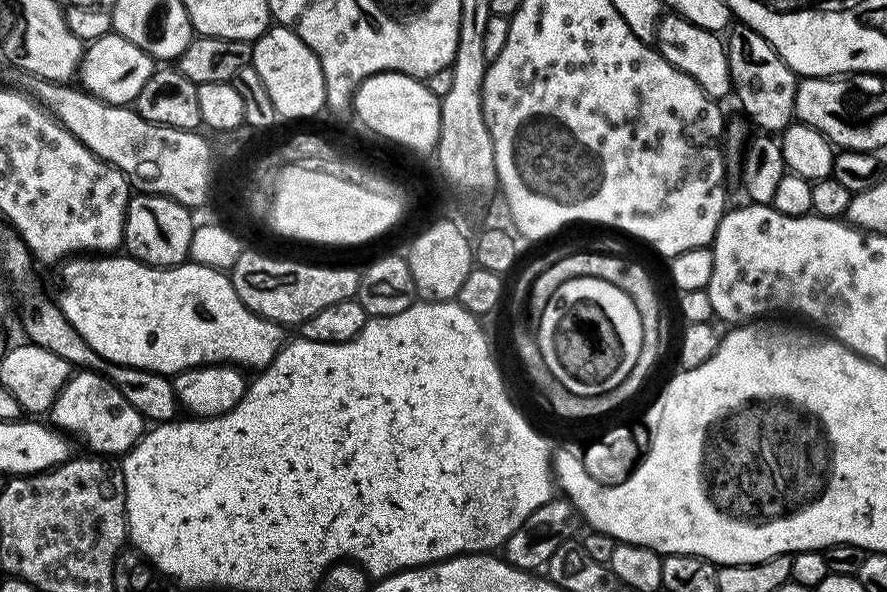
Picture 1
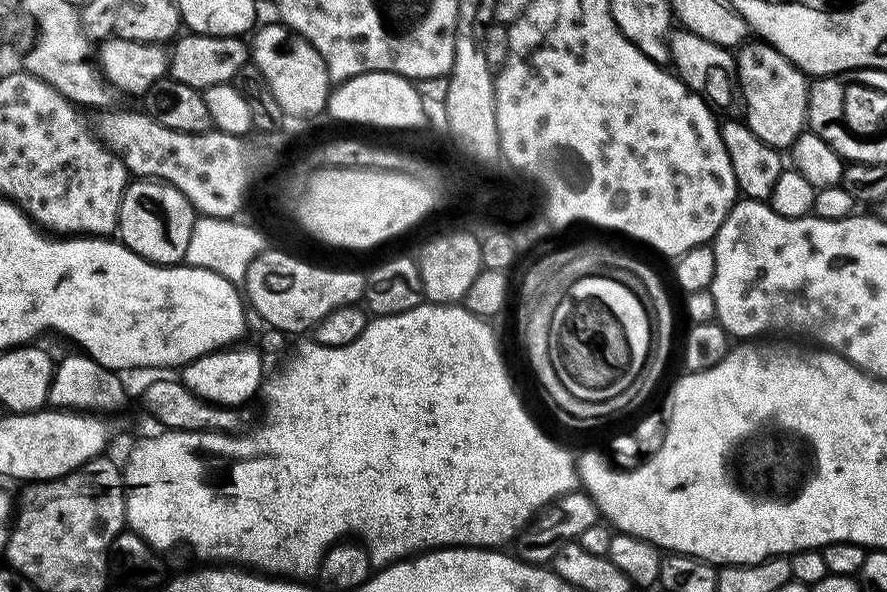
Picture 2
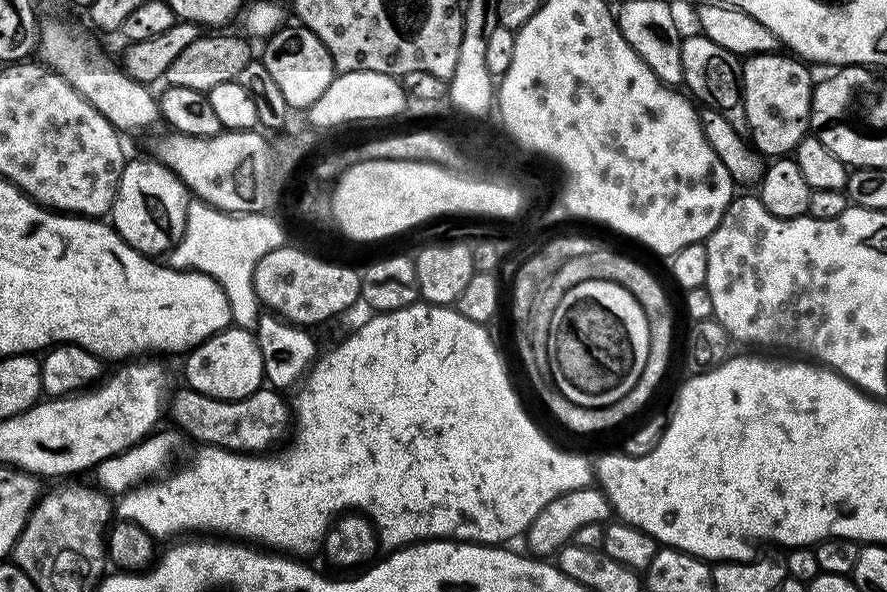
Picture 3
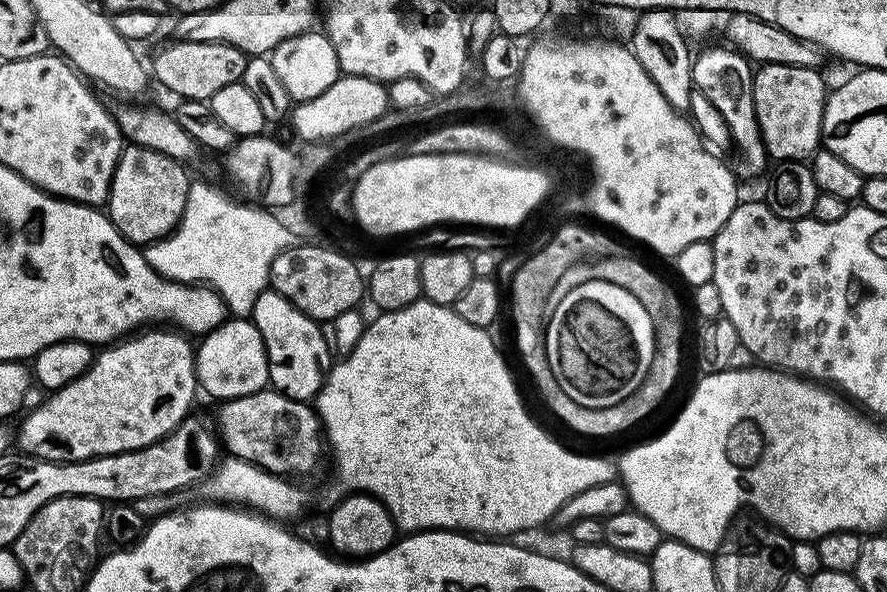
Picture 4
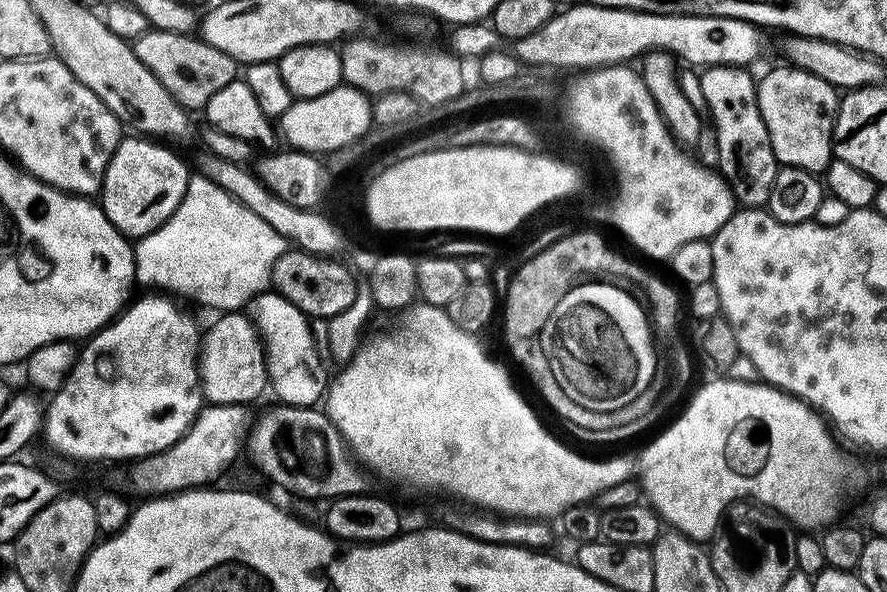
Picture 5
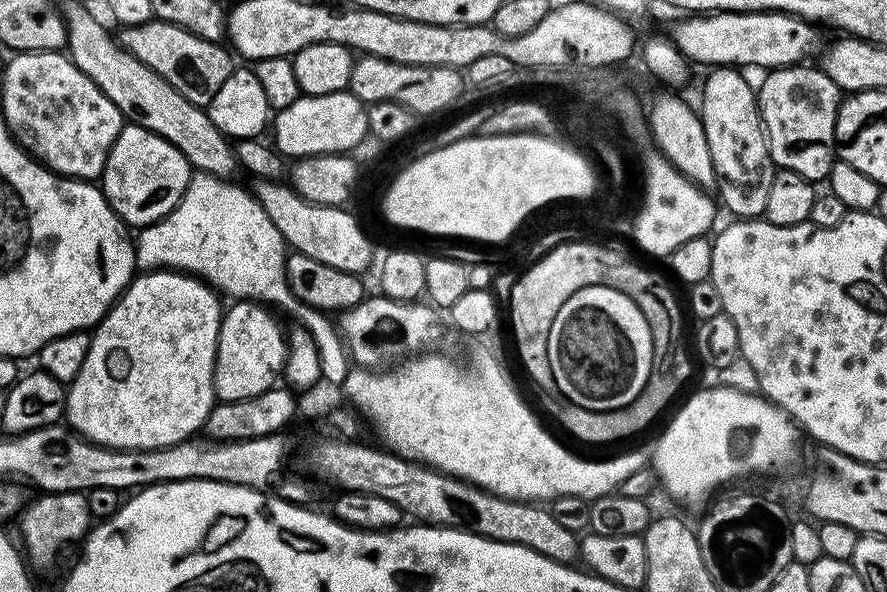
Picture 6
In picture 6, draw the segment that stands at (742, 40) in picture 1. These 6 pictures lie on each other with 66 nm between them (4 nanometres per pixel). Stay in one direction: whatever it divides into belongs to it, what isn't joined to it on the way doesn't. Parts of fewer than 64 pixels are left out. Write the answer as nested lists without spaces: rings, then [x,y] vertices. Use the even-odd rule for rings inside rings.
[[[819,67],[774,68],[758,84],[760,117],[768,134],[768,149],[777,169],[797,172],[811,182],[827,181],[838,162],[836,123],[842,103],[840,87]]]

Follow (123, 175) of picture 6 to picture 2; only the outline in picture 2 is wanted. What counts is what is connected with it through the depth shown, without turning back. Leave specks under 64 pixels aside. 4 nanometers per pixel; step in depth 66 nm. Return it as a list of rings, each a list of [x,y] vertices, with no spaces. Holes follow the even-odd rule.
[[[136,178],[122,194],[116,232],[120,243],[144,260],[176,266],[184,260],[197,219],[198,213],[192,203],[175,186],[155,178]]]

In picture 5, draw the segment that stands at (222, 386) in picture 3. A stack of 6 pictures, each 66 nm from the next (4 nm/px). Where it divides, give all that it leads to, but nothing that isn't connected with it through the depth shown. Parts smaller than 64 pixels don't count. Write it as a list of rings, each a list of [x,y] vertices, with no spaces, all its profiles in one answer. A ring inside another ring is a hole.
[[[243,311],[239,312],[230,312],[219,317],[221,320],[217,322],[216,325],[213,326],[212,329],[207,329],[206,337],[202,342],[202,357],[200,360],[200,382],[202,385],[202,391],[211,403],[214,404],[246,404],[251,405],[253,403],[252,400],[256,400],[260,395],[263,394],[264,390],[269,387],[269,379],[268,379],[268,370],[267,370],[267,362],[265,360],[265,344],[261,339],[261,335],[257,332],[257,328],[252,323],[247,315]]]

